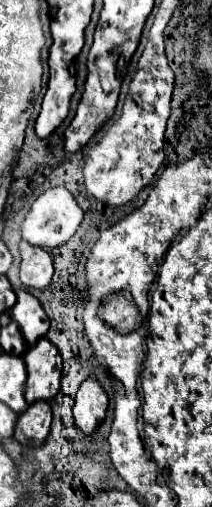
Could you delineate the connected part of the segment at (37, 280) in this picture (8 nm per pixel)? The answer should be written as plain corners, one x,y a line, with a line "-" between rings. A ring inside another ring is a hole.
20,241
20,281
30,289
44,289
50,285
54,265
52,257
46,249
30,245
28,241

